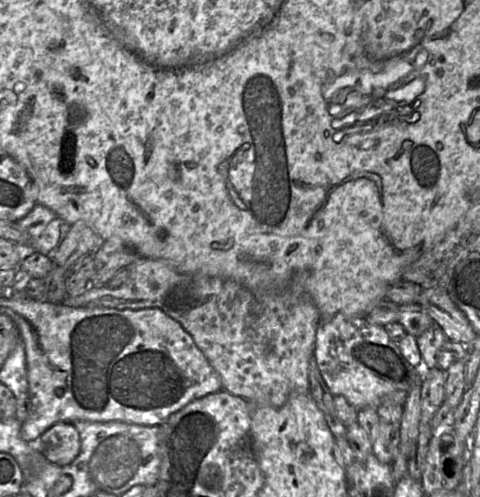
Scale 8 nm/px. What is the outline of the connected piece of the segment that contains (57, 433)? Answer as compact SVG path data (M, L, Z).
M58 422L39 437L37 447L49 462L65 466L80 452L80 435L73 424Z

